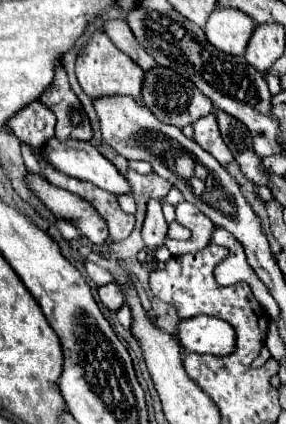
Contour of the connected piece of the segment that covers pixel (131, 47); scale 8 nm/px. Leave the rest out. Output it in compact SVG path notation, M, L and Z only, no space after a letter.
M110 19L110 21L106 21L104 23L104 31L112 39L112 43L120 51L124 51L132 61L136 61L142 69L150 69L150 67L156 65L154 59L138 45L138 41L134 39L134 35L132 35L132 31L126 25L124 19Z

